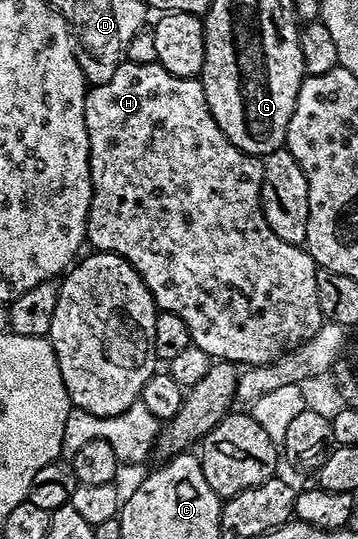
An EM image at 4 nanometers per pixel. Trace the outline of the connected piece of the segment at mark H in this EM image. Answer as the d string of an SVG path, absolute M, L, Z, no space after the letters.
M121 62L110 79L101 84L93 84L85 91L84 117L88 131L88 157L92 179L87 243L93 244L91 247L97 252L113 252L126 262L130 262L130 266L134 266L134 270L150 290L157 309L178 314L178 318L186 322L192 344L198 346L198 350L206 350L206 354L210 354L213 361L237 366L272 364L284 353L307 342L323 326L325 319L318 306L318 278L316 277L318 265L308 253L307 247L282 242L282 238L278 238L278 234L270 230L260 201L260 187L264 173L263 159L249 156L247 152L230 143L226 134L222 134L218 122L214 122L214 114L210 114L210 106L206 106L206 94L202 90L199 79L191 76L175 76L158 63Z

